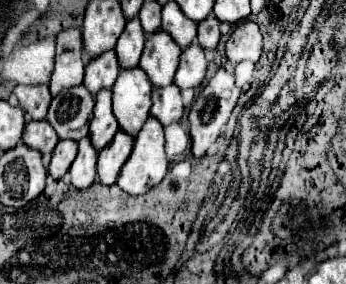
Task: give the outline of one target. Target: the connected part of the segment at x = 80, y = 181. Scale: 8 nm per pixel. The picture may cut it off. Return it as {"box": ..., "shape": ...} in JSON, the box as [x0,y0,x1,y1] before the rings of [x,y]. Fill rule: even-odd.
{"box":[68,136,98,188],"shape":[[[90,136],[82,138],[82,142],[78,142],[78,156],[68,170],[70,180],[76,188],[88,188],[96,180],[96,160],[98,150],[90,146]]]}

